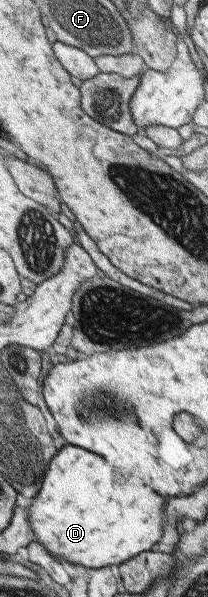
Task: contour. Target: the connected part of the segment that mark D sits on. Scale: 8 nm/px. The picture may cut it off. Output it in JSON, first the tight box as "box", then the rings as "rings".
{"box":[29,442,163,568],"rings":[[[60,442],[60,445],[61,448],[52,456],[48,469],[41,478],[39,494],[32,499],[29,506],[29,523],[35,531],[37,542],[45,547],[47,553],[51,553],[51,557],[65,559],[69,563],[87,568],[117,566],[151,549],[151,545],[161,537],[163,497],[153,493],[149,487],[125,491],[123,483],[117,483],[113,467],[107,465],[99,455],[64,442]]]}

